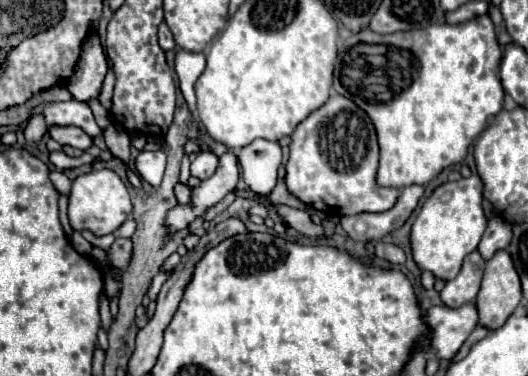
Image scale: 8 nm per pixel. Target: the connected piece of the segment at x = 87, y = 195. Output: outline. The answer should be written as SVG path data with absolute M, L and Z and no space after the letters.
M93 170L73 180L69 194L69 222L77 232L89 230L97 236L113 234L131 216L131 196L113 170Z

